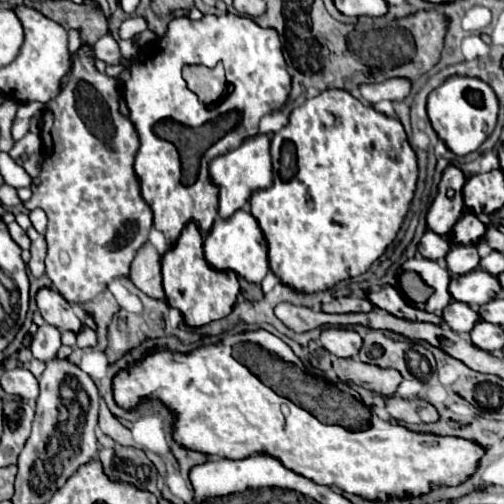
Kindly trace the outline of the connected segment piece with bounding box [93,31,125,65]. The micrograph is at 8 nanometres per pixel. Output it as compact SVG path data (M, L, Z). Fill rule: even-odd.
M107 31L105 37L101 37L101 39L93 45L93 49L95 49L95 57L101 59L101 61L105 61L107 65L113 65L113 63L119 63L119 61L125 65L123 57L121 57L121 53L119 53L119 45L117 45L115 37L113 37L109 31Z

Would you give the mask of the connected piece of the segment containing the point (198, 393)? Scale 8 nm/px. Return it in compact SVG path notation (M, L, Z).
M269 331L233 333L219 345L199 347L185 355L153 351L129 371L115 375L115 401L125 409L135 407L145 397L163 401L177 413L175 439L187 449L227 459L247 459L265 453L319 485L337 485L341 491L365 499L387 499L401 493L421 495L439 485L459 485L475 473L483 449L467 439L421 435L383 419L369 421L369 427L361 431L315 421L309 417L309 411L277 395L255 373L247 373L247 365L233 357L233 347L239 343L255 343L304 370L289 345Z

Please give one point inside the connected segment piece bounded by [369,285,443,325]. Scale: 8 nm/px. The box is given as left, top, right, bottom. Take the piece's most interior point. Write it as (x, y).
(389, 298)

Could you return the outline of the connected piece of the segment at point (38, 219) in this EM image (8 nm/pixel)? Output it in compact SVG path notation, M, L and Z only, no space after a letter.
M33 209L33 211L29 213L29 219L31 219L33 227L35 227L39 233L45 233L45 227L47 227L47 217L45 217L45 213L43 213L41 209Z

